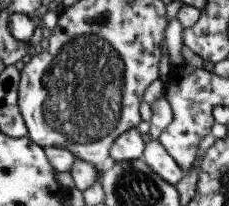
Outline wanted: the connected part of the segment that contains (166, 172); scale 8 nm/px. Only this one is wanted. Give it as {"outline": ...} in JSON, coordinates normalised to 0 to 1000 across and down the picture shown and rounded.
{"outline":[[[655,680],[629,699],[611,772],[742,898],[764,903],[799,854],[799,830],[690,694],[690,680]]]}

